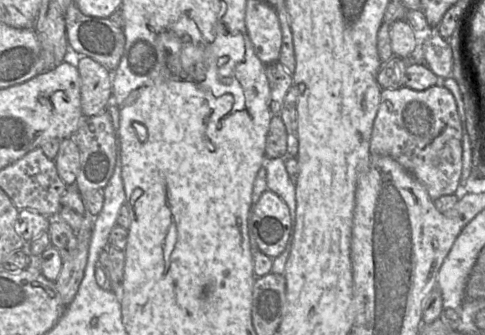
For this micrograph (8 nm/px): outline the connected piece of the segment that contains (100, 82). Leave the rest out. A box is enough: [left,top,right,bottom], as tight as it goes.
[78,57,112,117]

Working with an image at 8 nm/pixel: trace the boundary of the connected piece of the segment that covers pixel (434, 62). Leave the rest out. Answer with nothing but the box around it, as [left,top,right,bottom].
[419,32,452,78]

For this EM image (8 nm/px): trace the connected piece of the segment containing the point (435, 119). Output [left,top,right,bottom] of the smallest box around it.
[370,85,462,201]

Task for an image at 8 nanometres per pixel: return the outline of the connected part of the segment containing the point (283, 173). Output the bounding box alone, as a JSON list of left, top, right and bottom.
[263,158,296,229]

